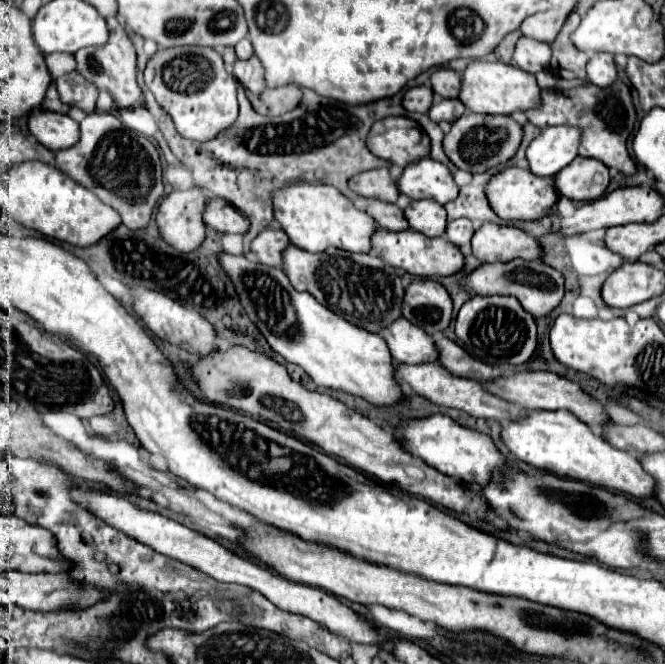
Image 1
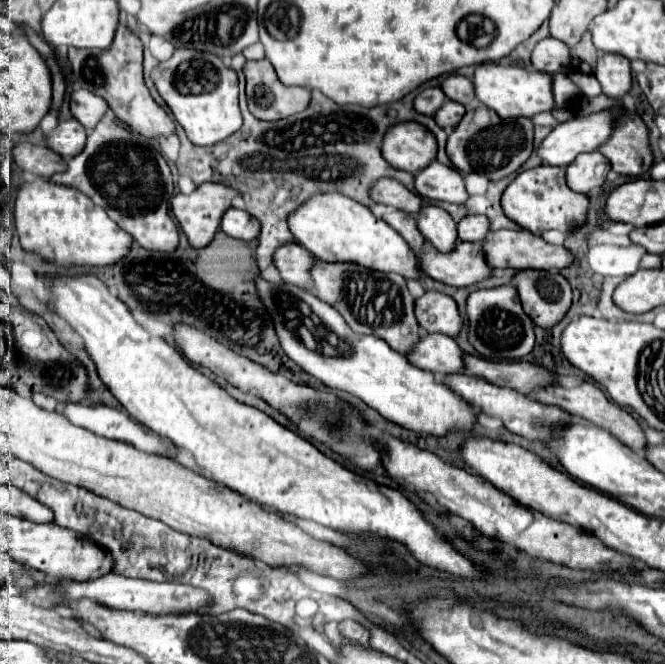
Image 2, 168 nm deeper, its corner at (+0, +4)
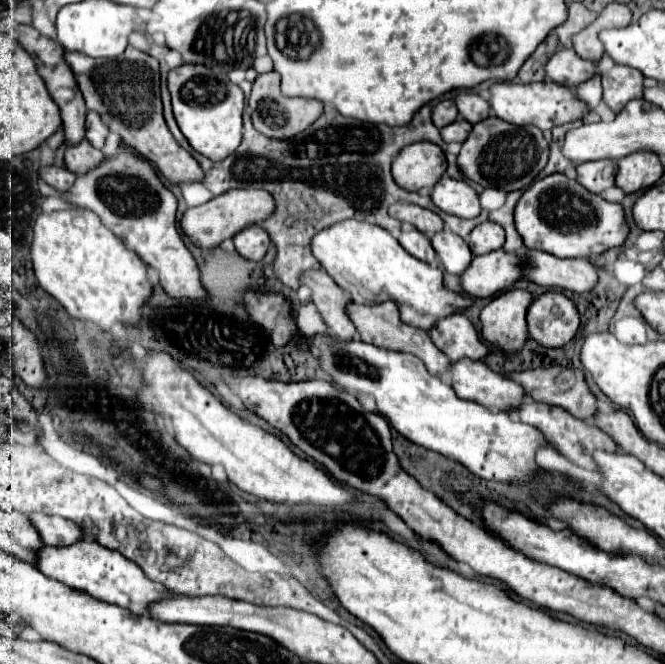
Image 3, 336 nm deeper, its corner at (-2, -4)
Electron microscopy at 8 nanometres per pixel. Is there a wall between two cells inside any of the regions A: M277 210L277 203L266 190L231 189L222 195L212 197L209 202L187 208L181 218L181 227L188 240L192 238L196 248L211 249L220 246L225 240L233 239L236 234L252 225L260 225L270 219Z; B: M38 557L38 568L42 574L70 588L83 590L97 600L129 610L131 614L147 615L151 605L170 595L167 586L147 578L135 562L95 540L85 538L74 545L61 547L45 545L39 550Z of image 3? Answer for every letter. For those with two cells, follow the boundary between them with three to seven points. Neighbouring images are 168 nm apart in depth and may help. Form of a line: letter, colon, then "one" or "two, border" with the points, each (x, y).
A: one
B: one

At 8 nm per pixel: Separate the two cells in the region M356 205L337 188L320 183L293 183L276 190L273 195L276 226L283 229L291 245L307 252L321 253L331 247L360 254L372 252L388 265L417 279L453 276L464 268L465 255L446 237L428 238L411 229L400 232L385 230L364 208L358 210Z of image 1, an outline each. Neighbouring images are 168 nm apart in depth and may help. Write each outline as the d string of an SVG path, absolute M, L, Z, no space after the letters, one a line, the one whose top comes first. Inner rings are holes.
M293 183L276 190L273 195L276 226L283 229L291 245L313 253L321 253L331 247L360 254L373 251L371 239L379 224L364 208L358 210L356 205L337 188L320 183Z
M379 227L371 239L372 253L383 258L388 265L398 271L412 274L417 279L433 279L456 275L466 260L458 246L452 245L446 237L428 238L415 230L392 232Z

